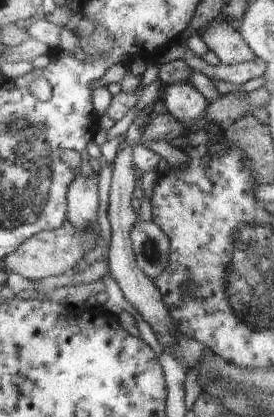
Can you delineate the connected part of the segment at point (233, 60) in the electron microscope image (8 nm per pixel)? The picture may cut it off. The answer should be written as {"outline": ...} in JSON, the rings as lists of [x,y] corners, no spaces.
{"outline":[[[229,21],[221,24],[211,22],[202,34],[202,40],[208,51],[214,52],[223,64],[242,64],[255,58],[238,28]]]}

